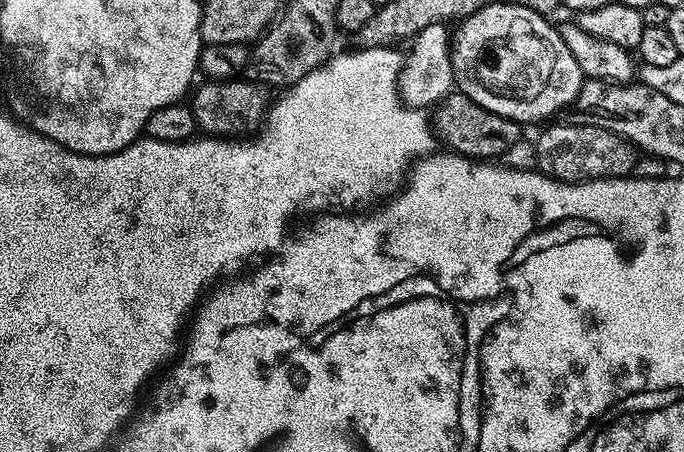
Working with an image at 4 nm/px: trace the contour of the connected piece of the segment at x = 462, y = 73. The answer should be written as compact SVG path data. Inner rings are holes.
M490 2L471 16L463 17L459 21L460 29L453 31L450 36L455 87L466 98L478 102L478 106L494 114L502 114L502 118L510 118L521 126L536 124L539 120L551 121L555 112L562 111L567 104L568 107L575 105L578 90L586 78L578 62L574 62L574 54L566 50L566 42L562 42L559 27L551 28L544 20L547 19L541 13L514 2Z

